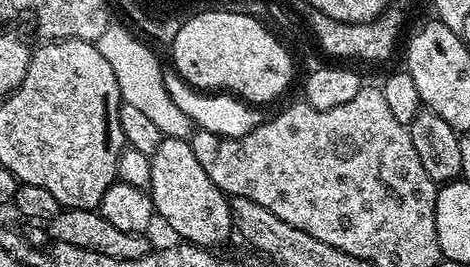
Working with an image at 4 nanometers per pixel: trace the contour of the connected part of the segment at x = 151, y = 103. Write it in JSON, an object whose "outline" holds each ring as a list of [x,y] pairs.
{"outline":[[[112,24],[99,38],[98,47],[117,74],[121,86],[123,101],[132,104],[134,108],[147,114],[155,121],[165,137],[187,139],[194,130],[194,123],[176,104],[168,94],[163,80],[163,65],[157,56],[128,29]]]}

